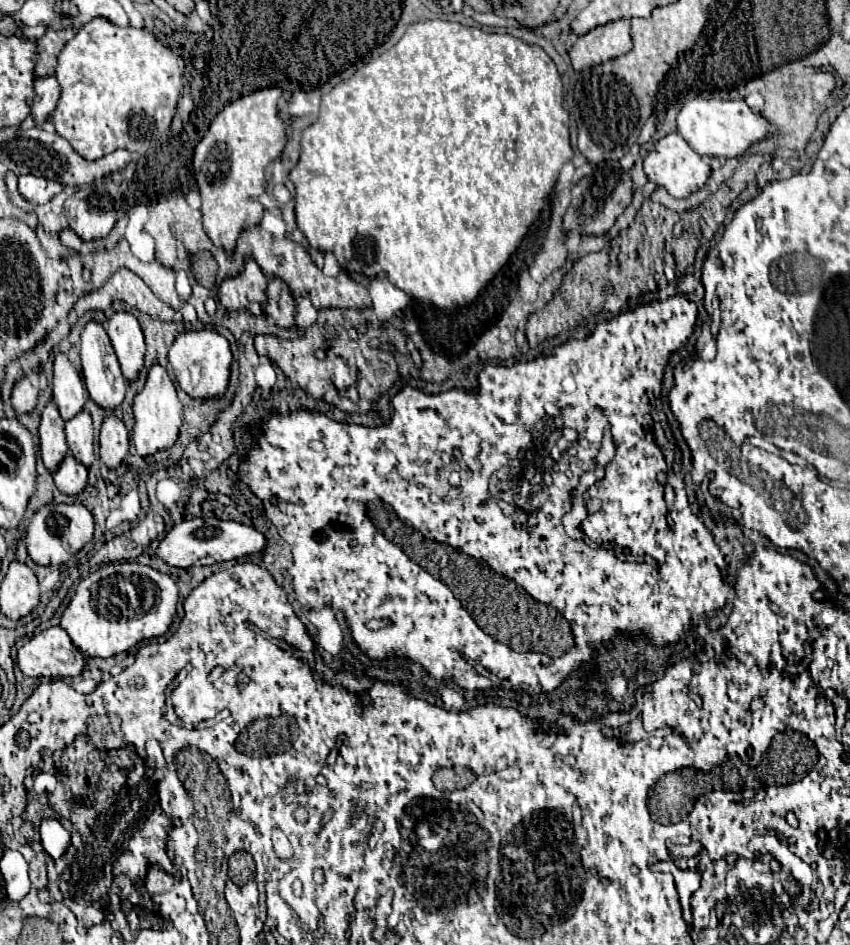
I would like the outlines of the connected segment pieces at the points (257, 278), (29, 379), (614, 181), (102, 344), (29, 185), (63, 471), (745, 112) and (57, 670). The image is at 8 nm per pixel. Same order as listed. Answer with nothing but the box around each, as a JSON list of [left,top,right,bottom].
[[219,260,267,310],[13,372,39,414],[563,160,633,236],[81,320,127,410],[19,176,61,204],[53,454,87,496],[677,98,777,158],[17,626,87,678]]

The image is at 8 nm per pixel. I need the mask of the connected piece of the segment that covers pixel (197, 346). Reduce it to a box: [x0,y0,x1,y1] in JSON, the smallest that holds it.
[169,328,233,400]

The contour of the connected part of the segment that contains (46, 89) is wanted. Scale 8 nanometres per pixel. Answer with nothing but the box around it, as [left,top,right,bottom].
[31,76,61,126]

